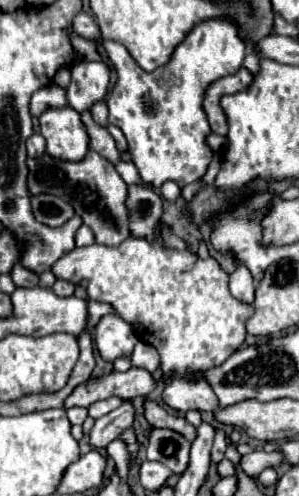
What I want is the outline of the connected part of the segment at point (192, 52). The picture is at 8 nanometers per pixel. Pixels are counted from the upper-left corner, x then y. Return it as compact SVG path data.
M228 16L202 20L176 46L170 62L154 72L144 72L120 42L102 40L100 44L118 74L118 82L106 100L110 108L108 120L124 132L128 152L142 180L154 188L166 180L174 180L178 186L200 180L212 160L212 150L206 144L210 126L202 110L204 90L214 80L234 74L242 66L246 52L236 20Z

